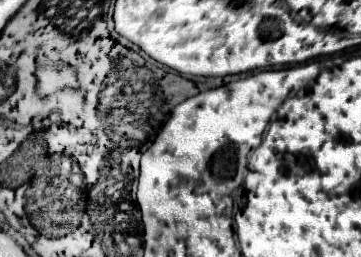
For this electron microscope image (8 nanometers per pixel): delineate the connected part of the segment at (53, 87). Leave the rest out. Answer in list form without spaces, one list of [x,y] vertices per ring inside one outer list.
[[[70,65],[38,69],[38,93],[50,95],[62,87],[76,87],[76,75]]]

